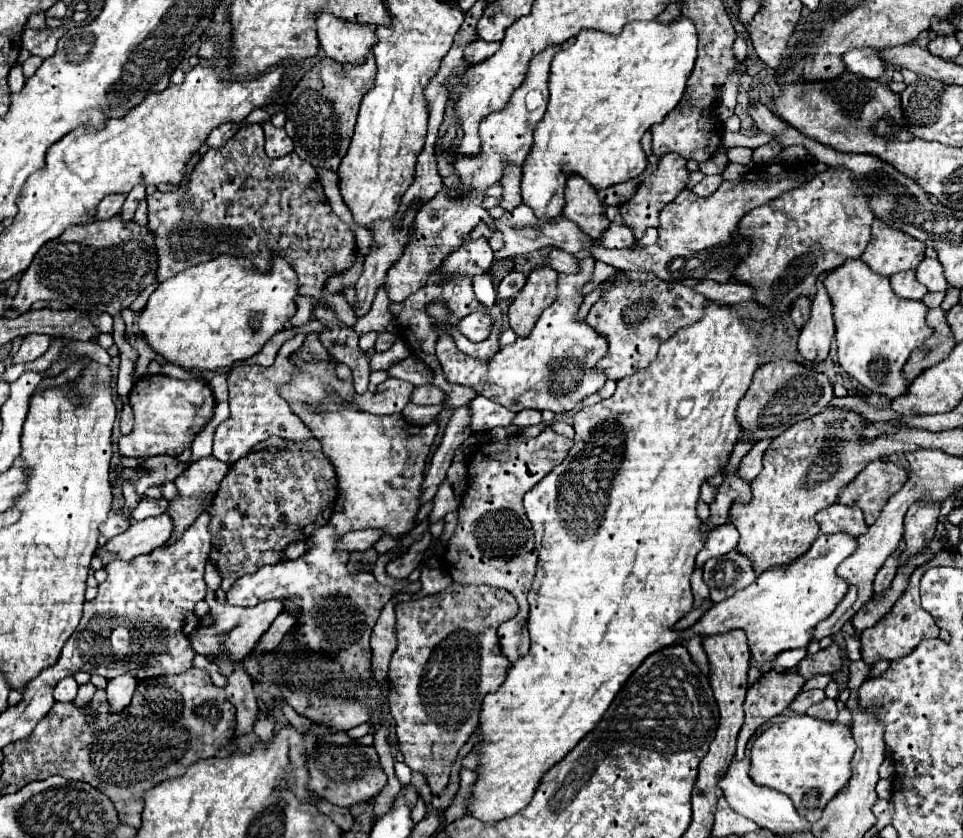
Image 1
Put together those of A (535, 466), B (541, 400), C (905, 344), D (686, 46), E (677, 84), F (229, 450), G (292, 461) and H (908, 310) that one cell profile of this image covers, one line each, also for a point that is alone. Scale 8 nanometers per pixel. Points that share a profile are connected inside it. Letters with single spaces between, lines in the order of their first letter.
A
B
C H
D E
F
G

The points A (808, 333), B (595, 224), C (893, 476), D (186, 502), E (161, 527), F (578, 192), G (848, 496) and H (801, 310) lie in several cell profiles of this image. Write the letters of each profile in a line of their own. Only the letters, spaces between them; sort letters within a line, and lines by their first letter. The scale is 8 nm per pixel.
A
B F
C G
D
E
H

